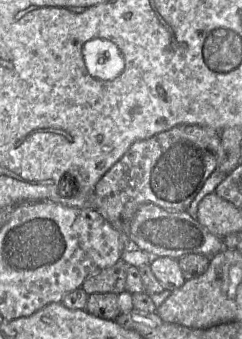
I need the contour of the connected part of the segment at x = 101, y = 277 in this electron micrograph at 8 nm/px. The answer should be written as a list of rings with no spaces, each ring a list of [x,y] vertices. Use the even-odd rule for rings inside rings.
[[[120,259],[113,266],[89,276],[81,287],[88,295],[105,292],[118,295],[125,291],[128,267],[129,265]]]

